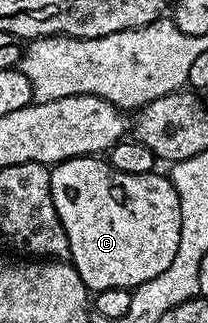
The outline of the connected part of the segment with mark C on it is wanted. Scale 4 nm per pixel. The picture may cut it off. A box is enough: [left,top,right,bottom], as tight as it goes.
[50,155,180,292]

